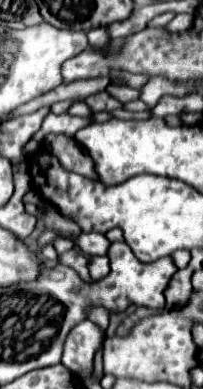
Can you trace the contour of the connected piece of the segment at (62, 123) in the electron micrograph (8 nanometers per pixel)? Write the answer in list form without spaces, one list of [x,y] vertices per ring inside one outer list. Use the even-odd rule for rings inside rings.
[[[48,113],[48,117],[44,119],[42,123],[42,131],[40,135],[46,135],[46,133],[64,133],[68,137],[74,137],[74,133],[82,127],[88,125],[88,119],[86,117],[70,117],[68,113],[62,113],[62,115],[54,115],[54,113]]]

